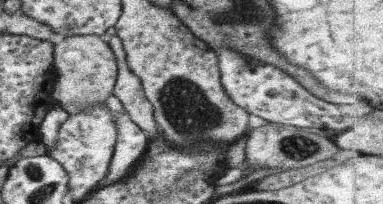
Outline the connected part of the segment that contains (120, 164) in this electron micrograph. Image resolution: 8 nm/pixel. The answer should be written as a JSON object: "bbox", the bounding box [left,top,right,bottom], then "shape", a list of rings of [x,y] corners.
{"bbox":[98,112,149,188],"shape":[[[115,112],[118,138],[108,167],[108,174],[98,183],[102,188],[125,178],[135,167],[147,149],[149,139],[127,112]]]}

